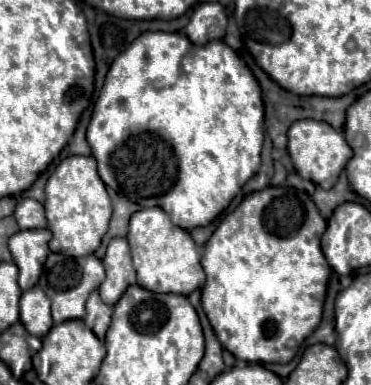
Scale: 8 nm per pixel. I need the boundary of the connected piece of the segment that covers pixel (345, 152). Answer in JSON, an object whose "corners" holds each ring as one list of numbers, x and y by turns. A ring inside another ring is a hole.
{"corners":[[302,119,302,121,294,121,290,125,288,153,292,157,296,173,302,179,308,179,308,181,320,185,322,189,330,189,338,181,340,171,344,169,344,165,352,157,352,149,348,147,344,135,338,133,336,129,332,129,328,123,316,121,316,119]]}

